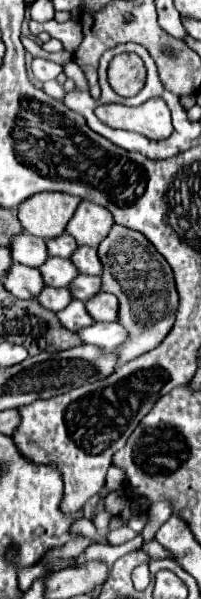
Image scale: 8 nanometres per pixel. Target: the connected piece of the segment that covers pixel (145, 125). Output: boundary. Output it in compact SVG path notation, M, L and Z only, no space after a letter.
M161 98L147 100L143 106L99 106L95 108L97 118L121 130L145 134L150 140L163 140L171 135L171 114Z

